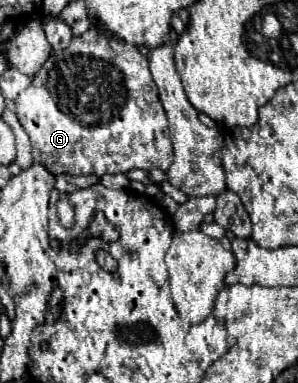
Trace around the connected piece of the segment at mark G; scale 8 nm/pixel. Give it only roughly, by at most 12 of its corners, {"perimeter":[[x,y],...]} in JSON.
{"perimeter":[[96,27],[16,97],[52,175],[172,163],[146,57]]}

